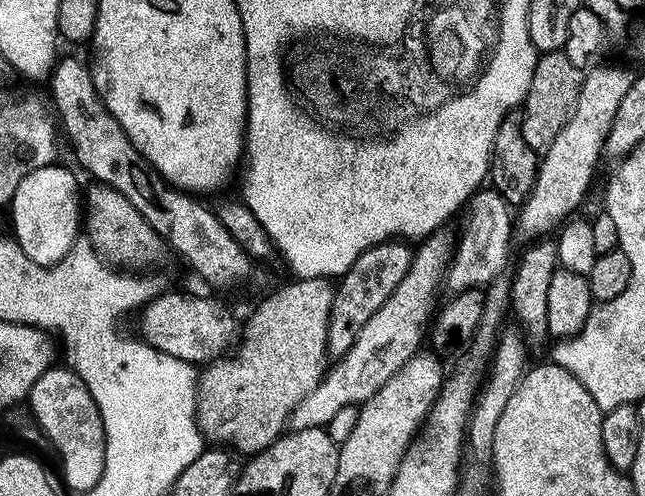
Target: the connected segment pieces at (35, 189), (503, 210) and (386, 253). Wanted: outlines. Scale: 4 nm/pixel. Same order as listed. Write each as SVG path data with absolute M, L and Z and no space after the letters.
M58 164L39 165L29 169L16 182L10 201L14 238L20 249L40 267L52 267L76 243L82 220L82 196L75 174Z
M480 190L475 193L471 197L470 203L467 205L468 208L468 217L464 220L464 229L461 230L460 236L458 232L458 239L455 241L454 244L454 255L452 258L451 264L448 265L448 275L446 277L446 284L447 287L452 287L452 290L463 290L466 288L480 288L481 286L487 286L492 283L493 280L497 279L501 275L500 272L503 270L504 267L508 264L508 243L512 240L512 232L514 236L514 216L513 213L510 211L510 205L503 199L503 197L500 196L500 193L498 193L495 190L488 190L488 192L484 192L485 190Z
M399 239L389 240L362 253L354 263L349 266L348 271L339 277L340 285L337 283L332 298L332 309L326 326L327 355L332 358L343 358L354 346L354 340L358 338L358 330L370 322L372 315L394 294L394 286L406 278L406 270L410 270L413 249L407 248L407 243Z

